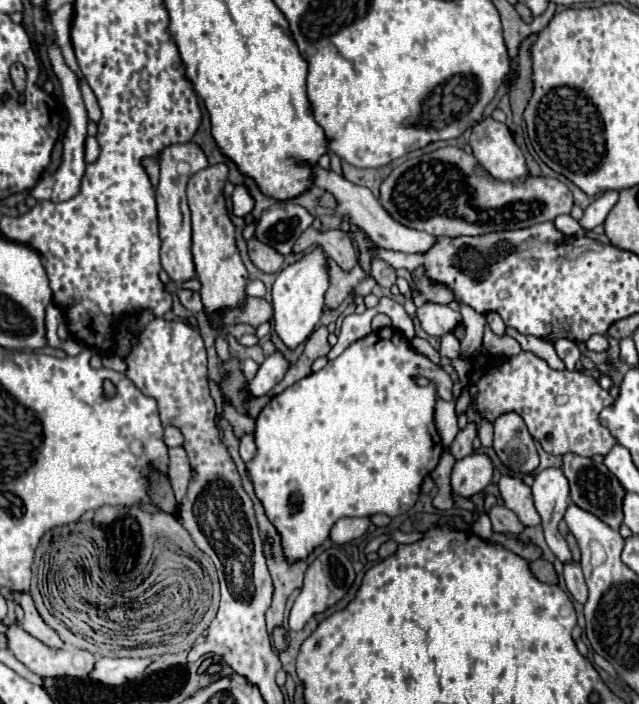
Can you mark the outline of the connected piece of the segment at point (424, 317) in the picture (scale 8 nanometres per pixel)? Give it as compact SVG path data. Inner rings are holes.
M438 304L420 306L416 310L416 318L420 320L422 330L428 332L430 336L444 336L452 332L462 320L460 312L452 310L450 306L438 306Z

